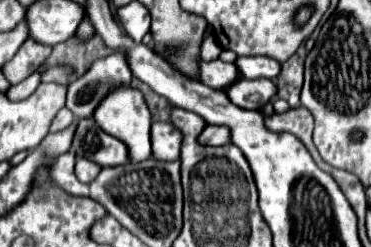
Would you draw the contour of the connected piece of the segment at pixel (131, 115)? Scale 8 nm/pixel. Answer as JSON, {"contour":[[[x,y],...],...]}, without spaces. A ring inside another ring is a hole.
{"contour":[[[121,86],[115,92],[111,92],[95,110],[93,118],[97,120],[97,124],[109,132],[111,136],[115,136],[117,140],[125,142],[125,146],[129,148],[129,160],[131,162],[141,162],[151,158],[151,142],[149,142],[149,128],[151,128],[151,114],[149,108],[143,100],[143,94],[139,90],[133,90],[131,86]]]}

